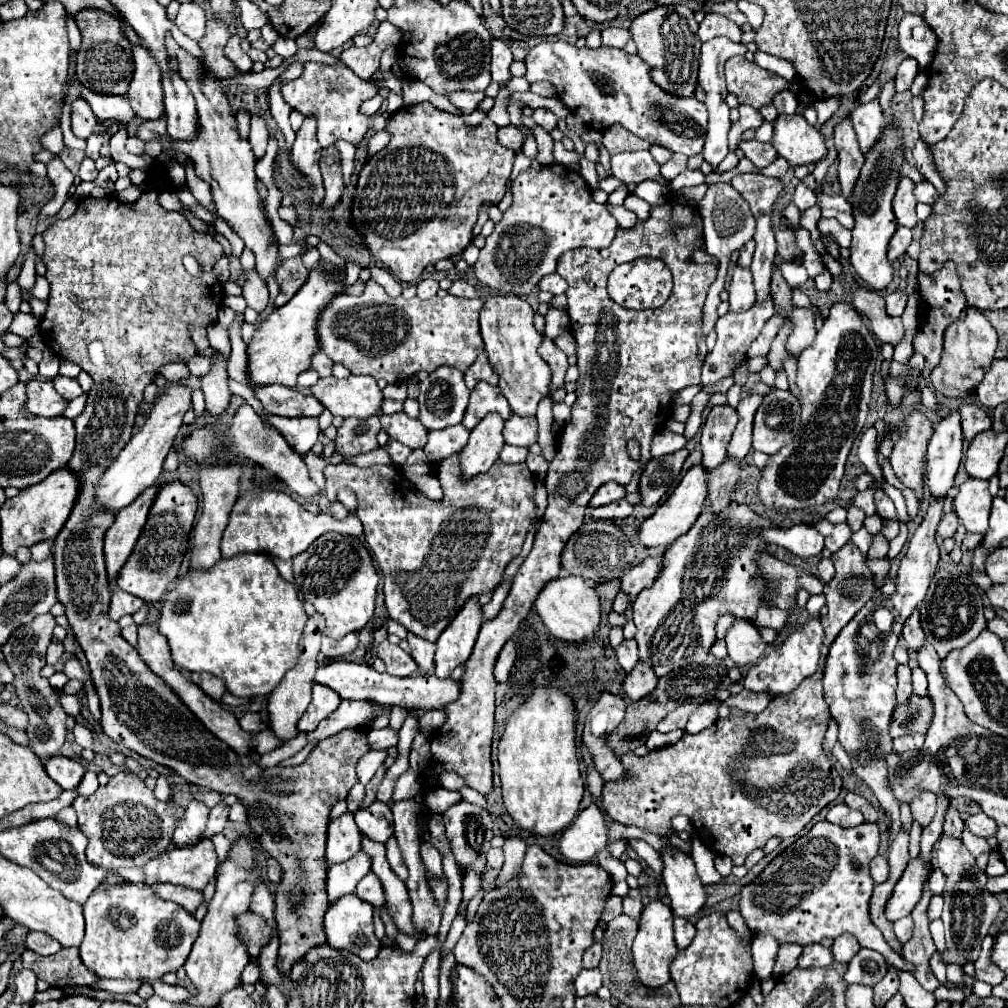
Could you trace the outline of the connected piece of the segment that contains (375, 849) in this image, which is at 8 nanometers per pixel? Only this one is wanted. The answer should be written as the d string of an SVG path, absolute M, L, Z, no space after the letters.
M367 837L361 841L361 849L371 857L371 871L379 877L383 891L385 891L385 909L389 911L389 917L397 931L413 937L415 941L423 941L427 935L419 929L415 929L415 923L411 921L413 905L409 899L409 891L405 881L401 881L393 869L387 863L385 857L385 845L379 845Z

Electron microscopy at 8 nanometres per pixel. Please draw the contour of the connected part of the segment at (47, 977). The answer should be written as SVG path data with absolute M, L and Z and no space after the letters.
M67 947L61 949L55 955L41 957L29 949L23 951L21 955L23 967L31 969L37 979L47 981L51 987L65 987L65 985L89 985L97 981L95 973L91 973L83 961L79 959L79 949L77 947Z

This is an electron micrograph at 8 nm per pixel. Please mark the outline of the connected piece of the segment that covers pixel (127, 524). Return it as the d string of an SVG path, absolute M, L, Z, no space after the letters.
M157 485L143 491L143 497L137 497L123 513L115 515L115 523L105 533L105 565L109 583L115 583L115 577L119 577L119 569L123 569L123 561L131 555L131 549L135 547L135 541L139 539L139 533L145 525L149 507L155 499Z

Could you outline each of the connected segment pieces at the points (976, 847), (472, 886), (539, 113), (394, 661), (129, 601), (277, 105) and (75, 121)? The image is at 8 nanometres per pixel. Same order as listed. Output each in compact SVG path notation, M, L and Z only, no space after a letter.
M963 827L963 835L961 835L961 841L965 843L965 847L971 851L973 857L979 857L981 853L991 853L991 847L987 845L985 839L981 837L975 837L973 833L967 833L967 827Z
M472 869L466 871L465 881L463 881L463 901L461 901L461 905L459 905L459 913L465 909L463 905L467 905L467 903L473 899L473 895L479 891L479 887L481 887L479 873L476 873Z
M535 109L533 119L539 127L543 127L545 131L553 131L557 127L557 115L551 109Z
M383 641L377 649L377 657L387 665L389 675L397 677L409 677L417 671L417 665L409 653L405 653L399 645L393 645L391 641Z
M115 589L111 595L111 609L109 609L109 617L113 621L119 621L123 615L133 615L135 611L139 611L139 607L143 605L143 599L133 597L129 593L123 593L123 589Z
M274 82L269 88L270 96L270 112L275 119L278 127L283 131L286 141L286 151L291 151L295 141L295 132L292 130L289 116L292 108L284 101L280 89L279 82Z
M77 99L71 107L71 129L77 137L87 139L97 125L95 113L91 113L91 107L85 103L85 99Z

